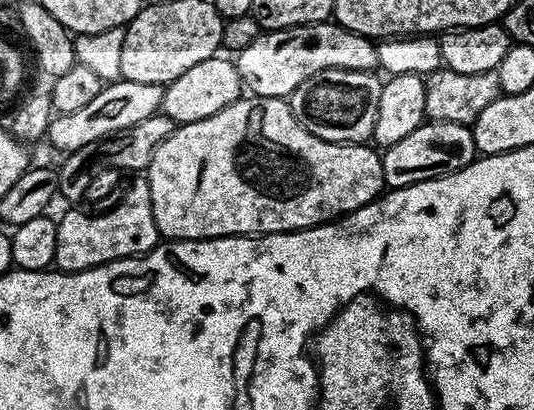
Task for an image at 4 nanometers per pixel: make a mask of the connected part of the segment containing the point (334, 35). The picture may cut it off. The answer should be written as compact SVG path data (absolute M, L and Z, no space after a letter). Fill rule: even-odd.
M332 21L310 23L302 27L290 27L282 31L269 29L261 32L250 47L235 54L238 75L245 90L258 97L291 98L293 91L310 75L327 69L346 71L372 71L378 66L377 42L371 37L363 37L349 29L343 29Z

